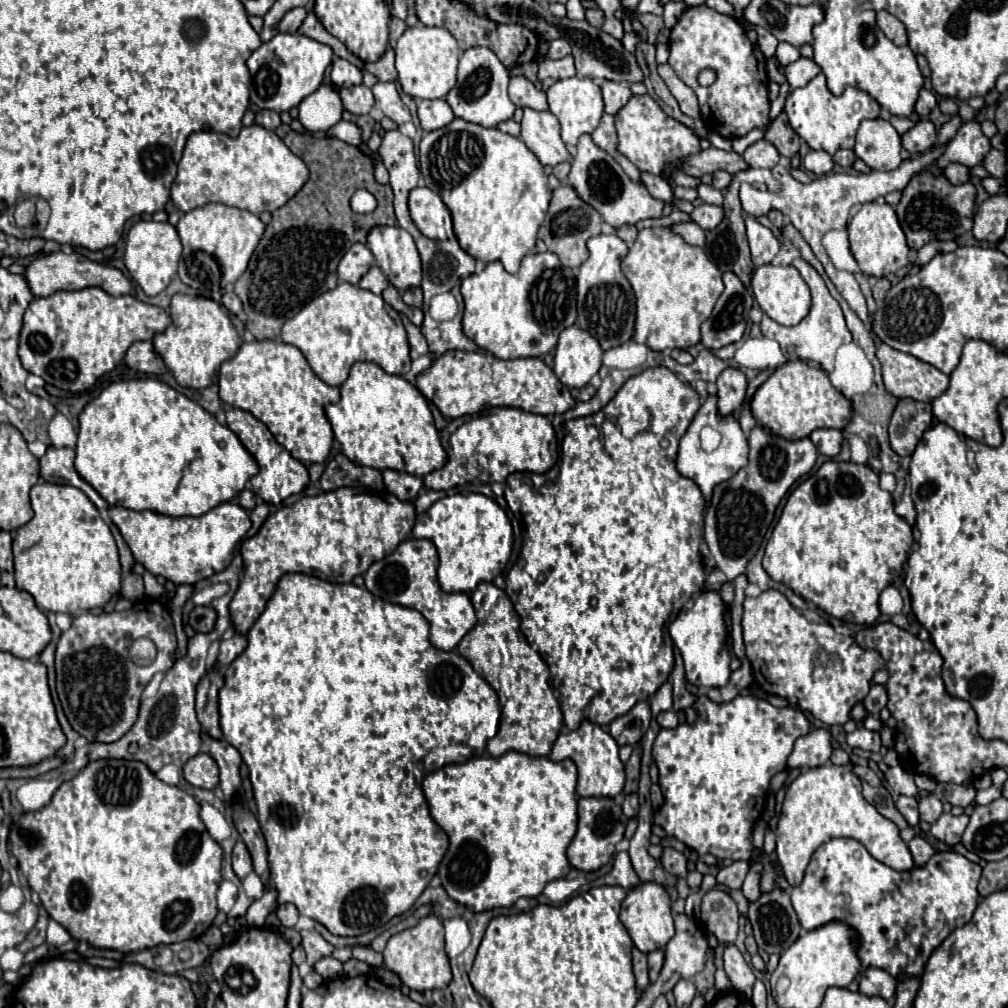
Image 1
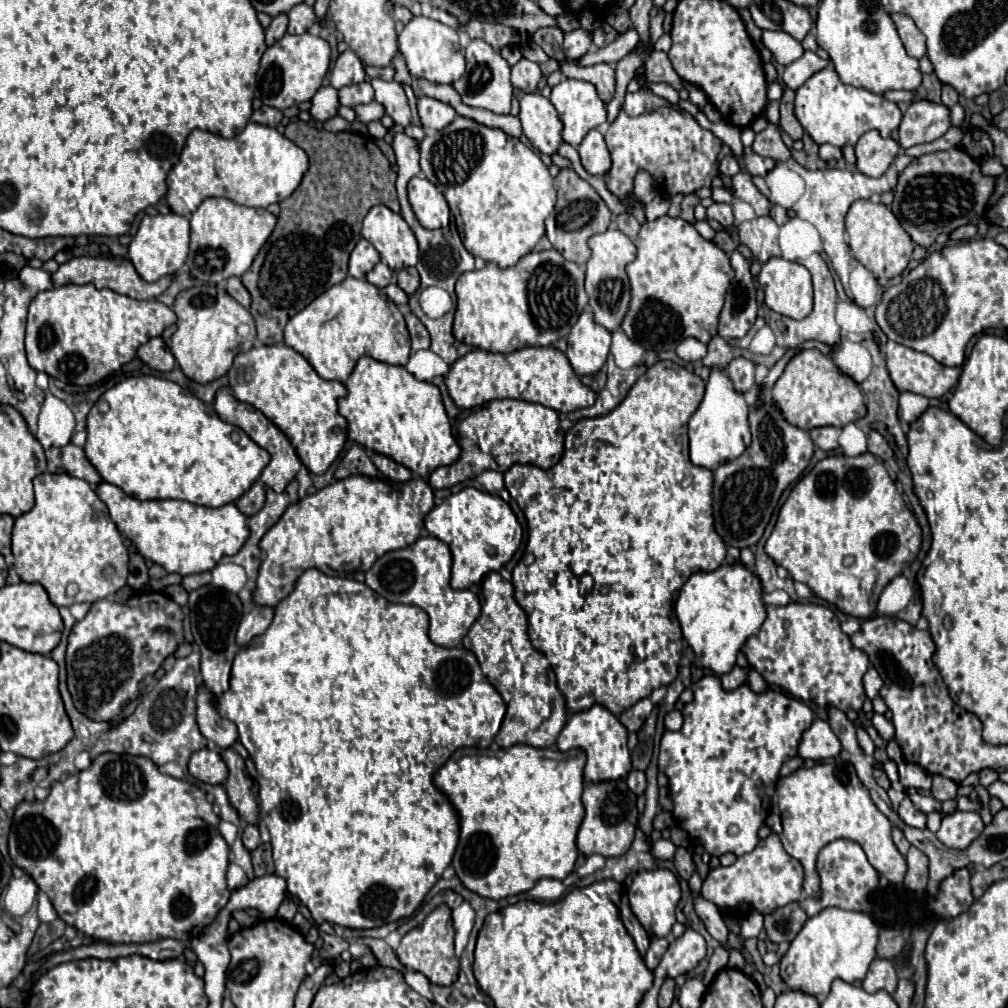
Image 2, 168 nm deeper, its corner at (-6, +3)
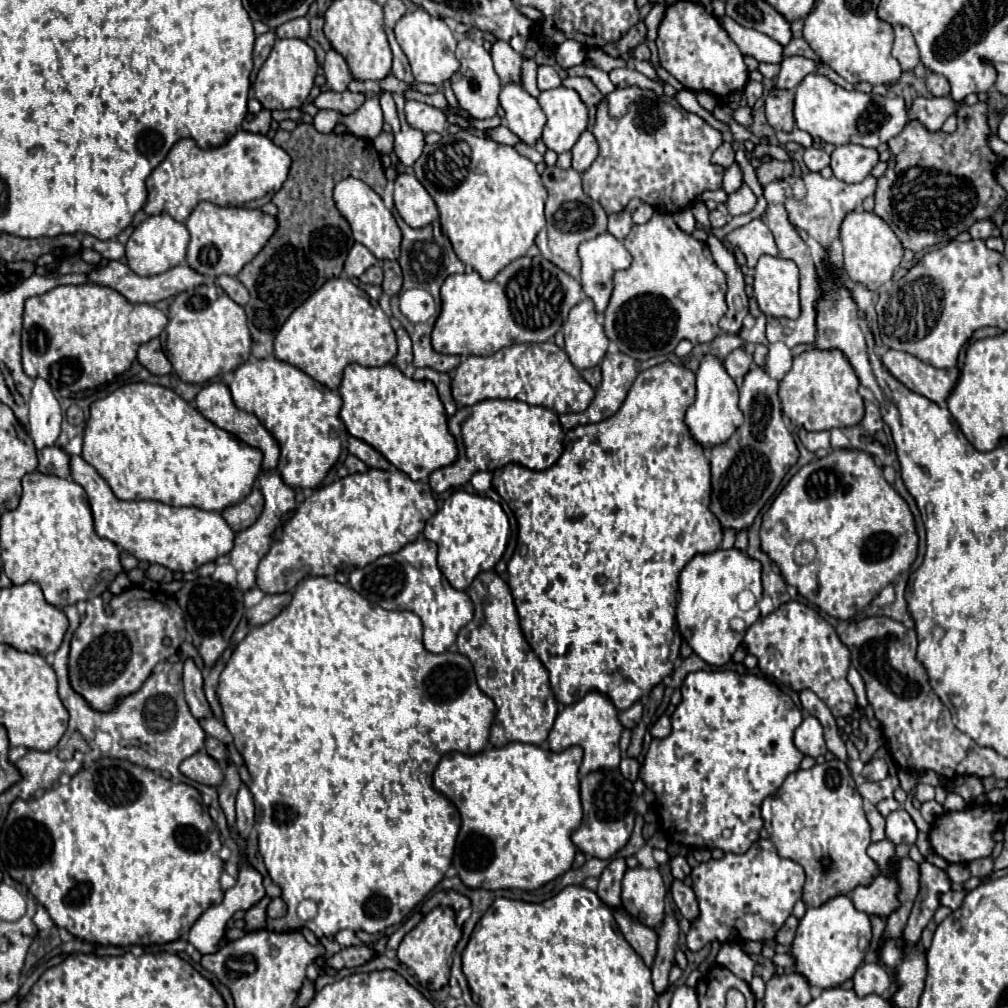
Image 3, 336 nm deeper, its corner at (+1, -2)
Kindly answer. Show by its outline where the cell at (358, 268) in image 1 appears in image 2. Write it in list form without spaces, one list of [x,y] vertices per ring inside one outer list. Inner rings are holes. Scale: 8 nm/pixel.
[[[365,238],[359,240],[359,244],[355,246],[355,250],[351,252],[349,258],[349,276],[353,278],[365,278],[365,274],[379,262],[379,252],[373,248],[371,242],[367,242]]]

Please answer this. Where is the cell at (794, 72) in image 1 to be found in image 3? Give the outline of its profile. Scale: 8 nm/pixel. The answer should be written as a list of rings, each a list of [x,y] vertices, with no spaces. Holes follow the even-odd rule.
[[[786,57],[782,61],[776,87],[780,89],[794,89],[806,75],[816,73],[816,63],[806,57]]]

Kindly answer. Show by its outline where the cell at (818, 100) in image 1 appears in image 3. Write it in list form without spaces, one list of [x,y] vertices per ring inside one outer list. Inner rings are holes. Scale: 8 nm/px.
[[[816,73],[804,77],[804,81],[796,87],[794,117],[796,117],[796,127],[808,131],[814,139],[832,145],[856,143],[874,149],[880,143],[888,143],[892,137],[896,137],[908,123],[904,97],[846,91],[844,87],[832,83],[826,75],[816,75]]]

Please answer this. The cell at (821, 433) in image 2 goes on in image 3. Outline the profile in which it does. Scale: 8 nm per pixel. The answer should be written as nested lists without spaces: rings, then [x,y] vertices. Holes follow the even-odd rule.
[[[800,429],[798,437],[800,437],[802,445],[812,453],[818,451],[818,449],[830,449],[830,433],[828,431],[806,431],[806,429]]]

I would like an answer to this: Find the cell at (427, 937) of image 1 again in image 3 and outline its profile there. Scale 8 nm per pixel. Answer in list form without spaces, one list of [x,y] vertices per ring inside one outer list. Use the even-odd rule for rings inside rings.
[[[436,907],[428,915],[424,915],[424,919],[402,939],[402,943],[398,947],[398,959],[400,959],[400,963],[404,963],[406,967],[412,969],[412,973],[416,975],[418,983],[424,989],[438,991],[444,985],[448,985],[448,977],[450,977],[448,959],[452,957],[452,951],[454,951],[456,943],[460,941],[460,937],[462,937],[462,929],[456,925],[454,909]]]

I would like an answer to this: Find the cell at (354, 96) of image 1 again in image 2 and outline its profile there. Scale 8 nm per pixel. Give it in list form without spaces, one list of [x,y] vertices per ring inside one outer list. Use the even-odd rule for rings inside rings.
[[[369,82],[351,84],[339,90],[339,102],[341,106],[359,106],[373,102],[373,88]]]

